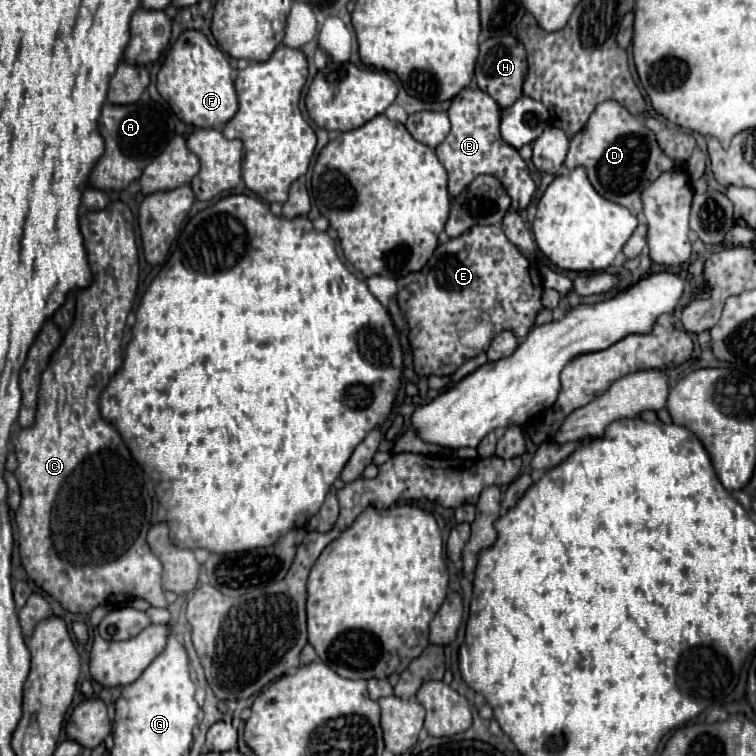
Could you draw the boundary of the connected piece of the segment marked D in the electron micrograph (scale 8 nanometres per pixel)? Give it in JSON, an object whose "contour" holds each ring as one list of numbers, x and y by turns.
{"contour":[[614,100,596,106,586,126,570,140,570,150,564,164,570,170,574,170,576,166,584,166,596,192,612,202,622,204,634,216,642,212,640,194,650,182,654,182,662,172,686,168,686,162,672,160,658,148,654,132,644,126,642,116,632,116]]}

